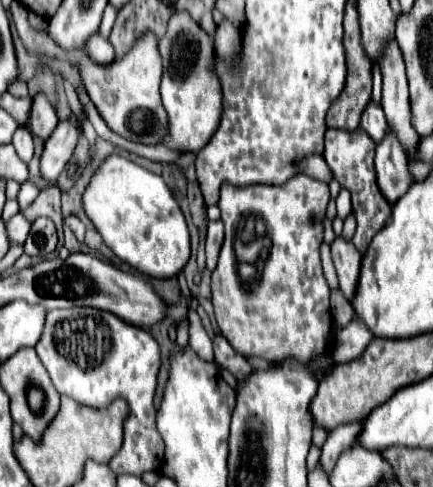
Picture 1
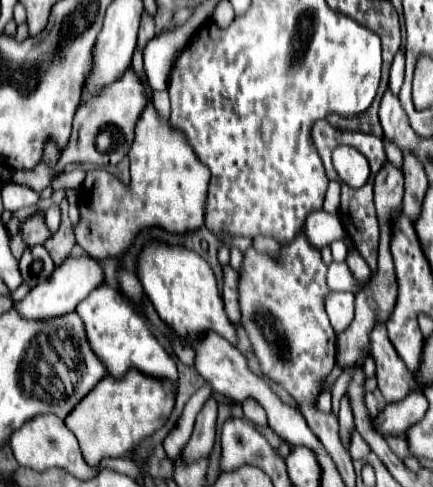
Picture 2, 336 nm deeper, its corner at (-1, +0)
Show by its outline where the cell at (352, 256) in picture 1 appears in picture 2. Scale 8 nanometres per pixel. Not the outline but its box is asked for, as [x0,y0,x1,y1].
[371,327,417,403]

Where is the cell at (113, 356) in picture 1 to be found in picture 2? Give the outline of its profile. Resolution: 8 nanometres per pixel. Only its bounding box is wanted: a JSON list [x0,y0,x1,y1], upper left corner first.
[75,285,177,383]

